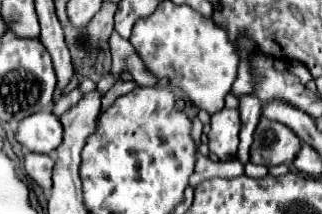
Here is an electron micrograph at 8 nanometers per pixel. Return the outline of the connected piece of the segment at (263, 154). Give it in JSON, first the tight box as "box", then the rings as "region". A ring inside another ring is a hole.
{"box":[251,117,301,167],"region":[[[261,117],[251,145],[251,163],[265,167],[291,163],[301,145],[301,139],[295,137],[295,133],[287,129],[287,125]]]}

